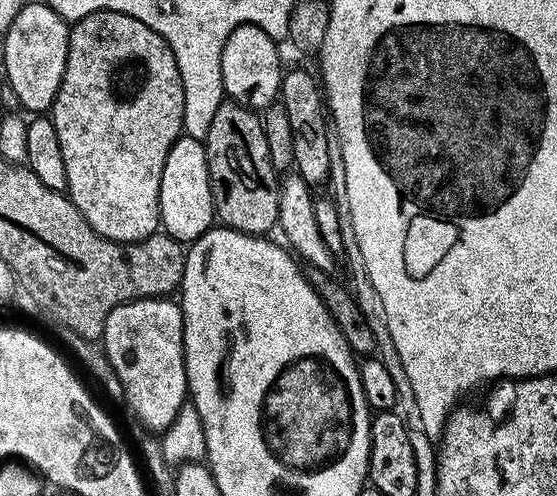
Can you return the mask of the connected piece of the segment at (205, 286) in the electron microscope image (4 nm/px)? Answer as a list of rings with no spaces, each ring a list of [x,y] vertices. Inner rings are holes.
[[[211,226],[202,237],[193,241],[186,248],[186,265],[180,289],[180,303],[184,322],[188,396],[192,401],[192,407],[200,414],[204,428],[210,428],[210,424],[214,424],[214,420],[218,420],[218,416],[230,416],[230,420],[238,420],[238,428],[242,428],[242,432],[226,432],[226,428],[214,428],[214,432],[210,432],[206,444],[214,444],[214,436],[250,436],[250,432],[254,432],[254,436],[258,436],[258,428],[254,428],[254,420],[258,420],[258,400],[262,400],[262,392],[266,392],[266,384],[270,384],[270,380],[274,380],[274,372],[278,372],[278,368],[282,368],[282,364],[286,364],[286,360],[294,360],[294,356],[306,356],[306,352],[322,352],[322,356],[330,356],[330,360],[334,360],[334,364],[338,364],[338,372],[342,372],[342,376],[346,376],[346,380],[350,380],[350,392],[358,392],[360,378],[355,353],[351,352],[345,338],[340,334],[340,330],[334,325],[334,320],[328,314],[324,302],[320,302],[307,273],[298,269],[299,261],[285,247],[283,248],[278,244],[273,244],[270,238],[250,236],[246,232],[237,232],[225,226]]]

